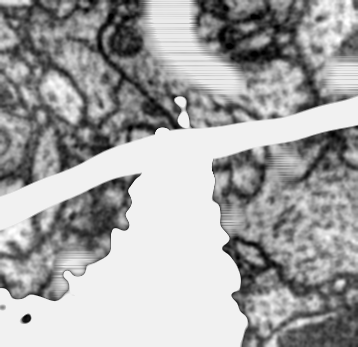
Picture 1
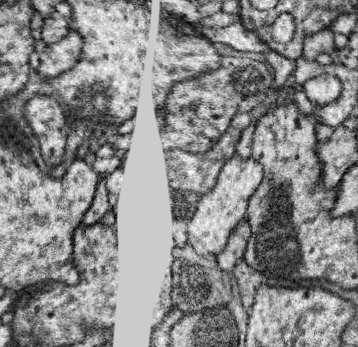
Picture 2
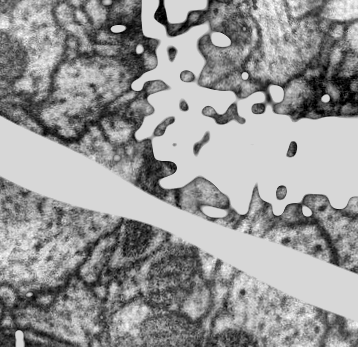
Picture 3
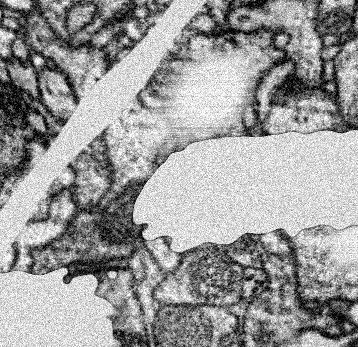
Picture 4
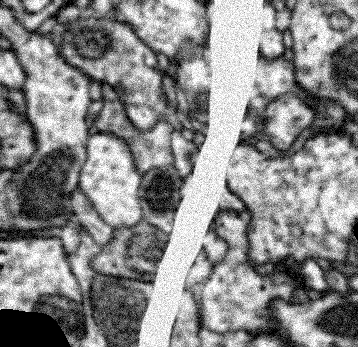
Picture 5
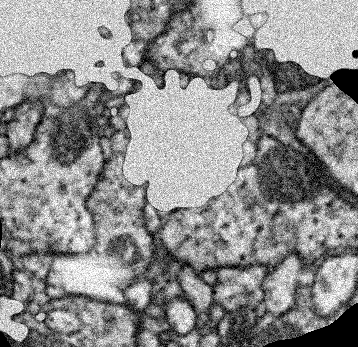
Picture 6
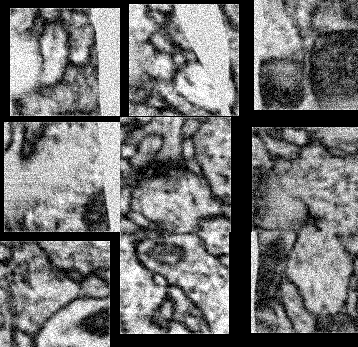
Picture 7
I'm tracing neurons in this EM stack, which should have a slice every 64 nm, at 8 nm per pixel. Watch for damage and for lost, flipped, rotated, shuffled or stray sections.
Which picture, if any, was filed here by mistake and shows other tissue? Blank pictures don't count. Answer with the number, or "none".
none

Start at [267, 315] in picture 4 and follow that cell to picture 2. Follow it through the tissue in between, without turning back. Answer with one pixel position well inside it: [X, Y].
[48, 315]

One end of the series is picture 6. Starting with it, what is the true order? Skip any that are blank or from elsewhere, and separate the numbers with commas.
6, 2, 5, 4, 7, 1, 3

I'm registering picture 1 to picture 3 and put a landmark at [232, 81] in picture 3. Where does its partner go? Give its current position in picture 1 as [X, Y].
[131, 87]

